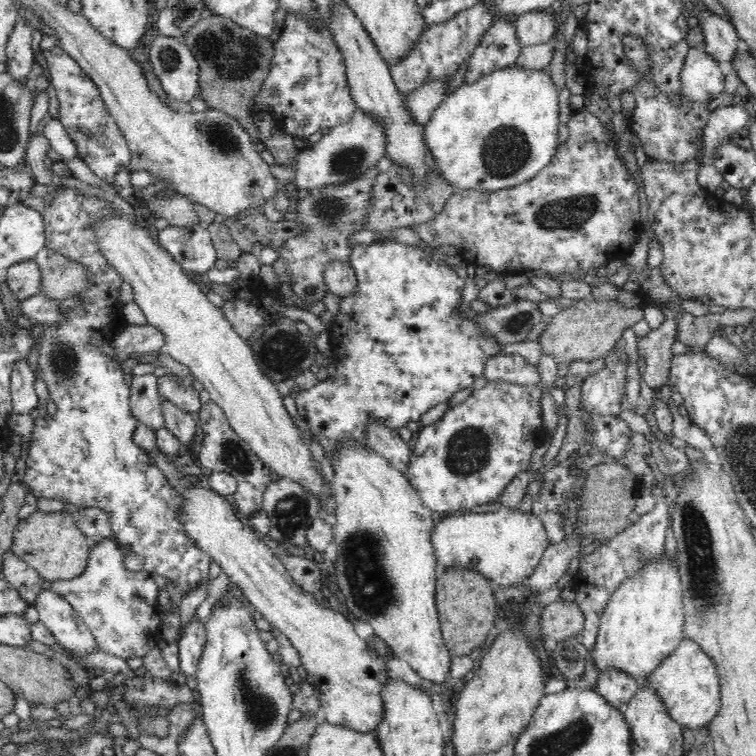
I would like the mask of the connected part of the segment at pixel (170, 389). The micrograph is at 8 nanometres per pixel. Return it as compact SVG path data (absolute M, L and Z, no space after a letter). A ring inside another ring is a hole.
M173 373L158 378L158 391L160 398L193 416L202 408L198 390L192 386L184 386L184 382Z

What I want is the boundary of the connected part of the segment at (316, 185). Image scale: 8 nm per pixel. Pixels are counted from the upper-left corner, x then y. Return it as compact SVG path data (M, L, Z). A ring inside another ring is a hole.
M362 108L354 110L348 122L334 126L333 129L315 138L312 145L297 152L295 161L295 180L293 187L300 193L325 188L326 186L342 186L360 176L364 176L370 168L387 155L388 133L386 125L374 114Z

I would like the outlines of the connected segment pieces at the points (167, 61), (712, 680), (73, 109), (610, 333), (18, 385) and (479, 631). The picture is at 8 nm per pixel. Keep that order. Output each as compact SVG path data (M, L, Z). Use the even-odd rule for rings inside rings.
M158 34L151 43L149 54L166 94L189 103L200 89L200 63L184 39Z
M686 637L678 648L662 659L662 662L653 670L647 678L652 687L658 689L658 693L664 697L664 703L670 711L670 715L683 726L683 728L696 729L708 725L720 712L722 683L718 665L708 655L698 641Z
M60 45L46 49L43 54L59 104L59 120L78 145L78 154L90 170L100 180L114 183L116 172L127 168L131 154L116 119L106 109L100 89L92 81L92 77L89 77Z
M591 297L575 301L574 306L562 309L548 319L545 330L539 337L542 354L550 354L564 359L566 363L573 361L593 361L603 358L622 337L624 330L633 328L634 324L644 319L644 309L620 306L617 299L591 299Z
M26 361L16 363L15 372L11 379L11 388L13 388L11 399L13 412L16 414L30 414L38 407L40 398L36 396L36 388L34 388L36 380L35 374L32 373Z
M468 567L448 568L437 582L436 605L440 613L446 647L452 656L469 655L476 646L480 646L486 640L486 635L494 626L497 614L495 585L480 571L468 569Z

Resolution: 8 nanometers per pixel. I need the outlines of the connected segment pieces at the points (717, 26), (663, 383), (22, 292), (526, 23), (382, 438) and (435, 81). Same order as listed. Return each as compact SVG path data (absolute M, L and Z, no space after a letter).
M708 9L692 10L692 16L699 20L704 31L705 50L721 66L724 73L731 69L738 44L741 41L736 27L729 19L724 19Z
M682 299L679 301L672 301L672 306L668 303L664 304L662 309L665 315L664 322L656 330L651 331L650 334L639 336L636 338L636 346L640 355L646 357L646 372L643 375L644 382L653 390L654 388L666 389L670 383L669 379L672 371L672 361L675 358L672 352L672 346L679 342L679 319L681 315L692 314L693 316L704 316L709 309L702 301L696 299Z
M36 258L10 265L5 272L5 278L10 291L20 301L42 292L42 268Z
M555 7L526 11L517 16L515 23L522 46L552 42L557 32Z
M372 422L366 430L368 447L381 455L403 475L410 474L410 463L414 455L413 442L406 443L398 430L390 430L387 426L380 426Z
M428 75L417 87L401 94L404 111L409 120L414 120L417 126L426 126L434 112L442 106L442 102L450 94L451 76L432 77Z

